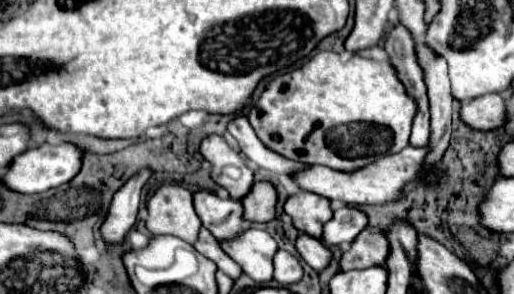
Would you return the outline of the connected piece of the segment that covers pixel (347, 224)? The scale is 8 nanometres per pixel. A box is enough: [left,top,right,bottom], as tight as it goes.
[322,208,368,248]

